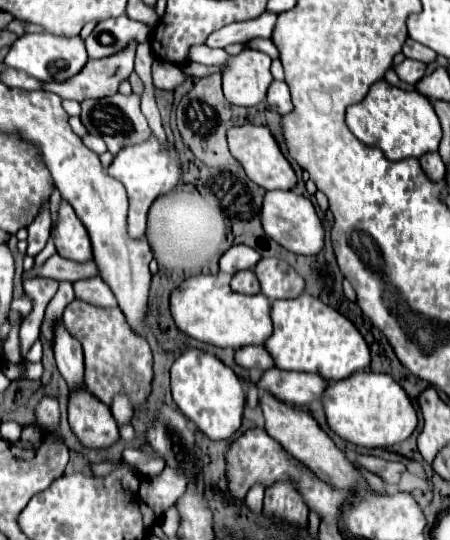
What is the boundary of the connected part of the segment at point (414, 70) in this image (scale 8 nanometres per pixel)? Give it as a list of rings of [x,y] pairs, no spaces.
[[[404,59],[404,63],[396,67],[396,73],[406,83],[418,83],[426,75],[426,63],[416,59]]]

